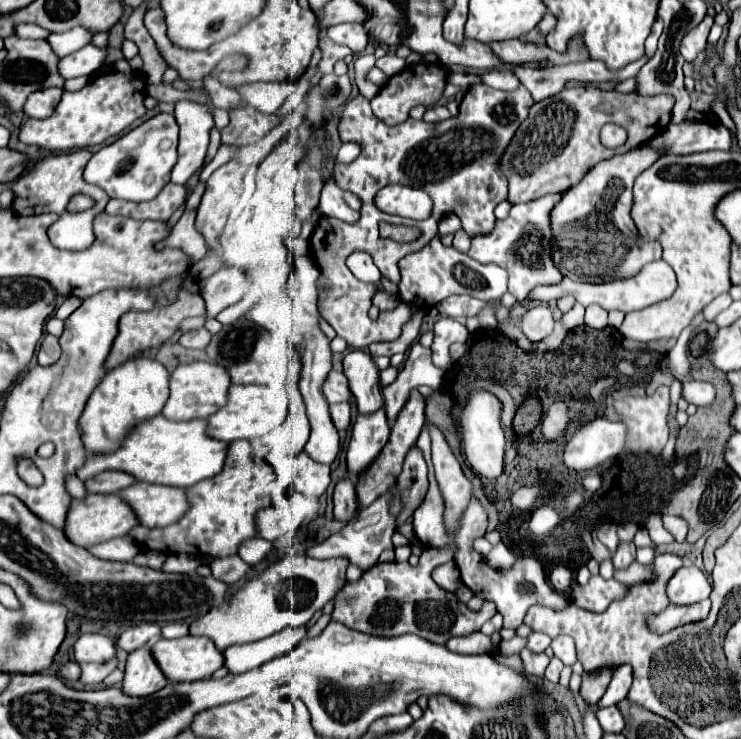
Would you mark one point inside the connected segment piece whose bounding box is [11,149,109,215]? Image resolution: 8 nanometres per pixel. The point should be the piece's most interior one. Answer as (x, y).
(49, 186)

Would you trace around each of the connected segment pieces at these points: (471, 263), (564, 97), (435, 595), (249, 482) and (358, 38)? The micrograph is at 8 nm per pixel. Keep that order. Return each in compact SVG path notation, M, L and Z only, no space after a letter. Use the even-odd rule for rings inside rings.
M435 235L423 249L403 257L399 261L399 269L399 297L401 301L417 307L433 307L449 295L471 295L481 301L493 301L507 291L507 271L493 263L477 263L469 255L459 253L455 247L445 247L439 235Z
M593 85L569 87L535 103L501 157L501 171L509 181L507 201L511 205L527 203L547 193L571 189L595 163L627 153L661 133L671 121L671 107L673 99L669 95L641 97L635 93L603 91ZM605 123L623 125L629 133L627 143L617 149L603 147L599 143L599 129Z
M425 549L421 553L419 565L411 567L409 563L377 563L361 575L355 583L345 583L335 595L333 619L347 625L349 629L377 635L377 637L399 637L415 633L431 643L445 645L451 637L469 635L477 631L477 617L473 619L465 611L467 607L457 601L455 593L441 589L433 579L431 571L453 559L451 549Z
M233 441L225 467L213 479L201 481L189 487L189 511L187 515L163 529L149 529L137 525L129 535L145 549L157 549L163 553L201 553L213 557L237 555L239 545L257 537L255 517L259 511L271 507L269 487L275 481L275 473L265 463L255 463L249 441Z
M341 23L341 25L333 25L329 27L327 35L341 45L347 45L353 53L359 53L367 47L369 43L369 35L363 29L361 23Z

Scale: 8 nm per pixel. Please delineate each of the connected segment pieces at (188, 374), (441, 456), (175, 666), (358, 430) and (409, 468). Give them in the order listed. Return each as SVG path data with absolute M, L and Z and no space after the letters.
M193 361L187 365L179 365L171 373L171 395L163 407L163 415L173 421L191 421L191 419L207 419L211 413L217 413L227 405L227 393L231 387L231 377L225 367L207 361Z
M429 425L429 435L433 443L433 465L435 465L435 477L439 481L441 493L447 503L445 519L451 529L459 525L459 517L463 515L469 497L471 497L471 481L463 475L461 465L457 457L453 455L451 447L447 445L447 439L443 439L443 433L439 427Z
M185 635L179 639L159 639L151 651L171 683L209 679L225 663L223 653L215 649L209 637Z
M377 409L369 415L359 415L349 441L347 465L349 473L361 473L383 449L389 439L389 421L383 409Z
M413 447L407 453L405 465L403 465L403 471L397 483L399 483L399 491L403 493L403 501L405 501L405 509L397 517L397 525L403 525L407 517L411 517L413 511L419 507L419 503L423 501L423 493L427 493L427 487L429 487L427 465L425 465L421 449Z

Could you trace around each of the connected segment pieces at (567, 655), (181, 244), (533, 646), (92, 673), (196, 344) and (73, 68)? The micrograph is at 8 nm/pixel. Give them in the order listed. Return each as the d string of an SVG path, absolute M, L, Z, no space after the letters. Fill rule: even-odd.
M567 635L555 637L553 643L551 643L551 649L553 649L555 657L559 657L565 665L573 665L577 661L577 657L575 657L575 643Z
M185 211L179 223L171 229L169 237L163 241L163 249L181 249L189 253L191 261L197 263L207 253L207 241L203 241L203 235L195 229L195 213Z
M533 631L527 639L527 649L533 651L533 653L543 653L551 643L551 637L549 635L543 635L543 633L537 633Z
M117 655L107 663L83 663L81 665L81 681L83 683L101 683L111 671L117 669Z
M205 327L189 331L189 333L181 335L181 339L179 339L179 343L187 349L205 349L209 345L209 341L211 341L211 333Z
M85 45L83 49L67 55L59 63L59 73L65 79L73 79L79 75L93 75L95 71L103 69L107 61L107 47L97 45Z

